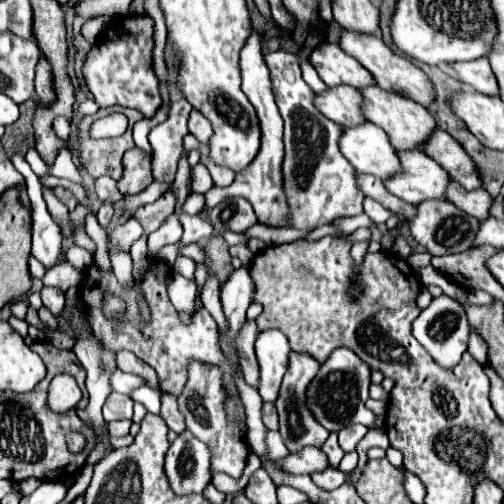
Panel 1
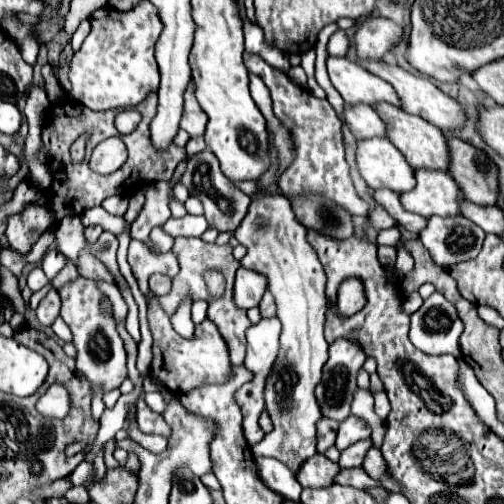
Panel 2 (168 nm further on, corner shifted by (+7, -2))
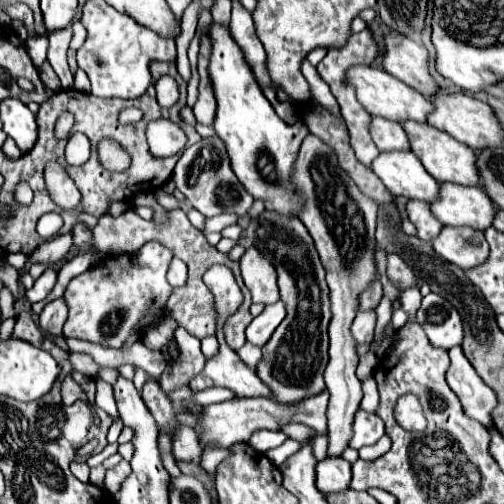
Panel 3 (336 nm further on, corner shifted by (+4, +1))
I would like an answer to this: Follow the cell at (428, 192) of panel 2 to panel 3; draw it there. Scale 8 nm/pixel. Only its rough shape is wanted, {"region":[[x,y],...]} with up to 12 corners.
{"region":[[440,184],[430,208],[444,226],[482,232],[496,206],[482,188]]}

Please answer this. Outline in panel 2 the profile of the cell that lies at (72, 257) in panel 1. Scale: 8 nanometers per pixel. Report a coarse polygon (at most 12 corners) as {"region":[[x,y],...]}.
{"region":[[57,249],[43,257],[41,267],[53,279],[67,263]]}

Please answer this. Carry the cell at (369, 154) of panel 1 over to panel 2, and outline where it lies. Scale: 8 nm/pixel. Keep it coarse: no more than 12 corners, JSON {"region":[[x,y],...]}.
{"region":[[387,137],[357,141],[355,163],[371,189],[405,193],[413,169]]}

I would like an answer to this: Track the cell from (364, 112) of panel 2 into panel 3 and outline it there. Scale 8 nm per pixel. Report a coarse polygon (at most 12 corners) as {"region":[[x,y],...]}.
{"region":[[372,118],[376,146],[384,152],[410,150],[402,124]]}

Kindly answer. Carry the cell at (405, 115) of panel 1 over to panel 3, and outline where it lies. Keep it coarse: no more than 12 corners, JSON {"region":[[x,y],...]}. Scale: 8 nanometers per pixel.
{"region":[[430,124],[404,126],[438,182],[478,186],[478,154]]}

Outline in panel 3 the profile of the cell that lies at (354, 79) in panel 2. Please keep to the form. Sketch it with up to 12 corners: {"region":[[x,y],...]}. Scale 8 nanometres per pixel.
{"region":[[374,66],[348,70],[372,116],[426,122],[432,102]]}

